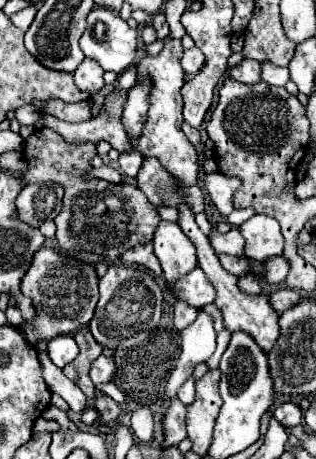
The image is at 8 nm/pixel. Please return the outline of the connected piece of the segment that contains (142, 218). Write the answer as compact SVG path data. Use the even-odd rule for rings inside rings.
M50 128L34 130L34 134L24 142L24 158L28 162L28 172L24 174L26 183L59 183L66 190L64 208L56 216L56 240L62 250L96 252L104 258L120 258L128 248L136 244L150 242L154 230L160 222L158 208L148 202L148 198L134 186L122 188L120 184L110 184L106 180L84 180L84 170L90 168L88 160L96 156L96 146L90 142L68 144L58 132Z

